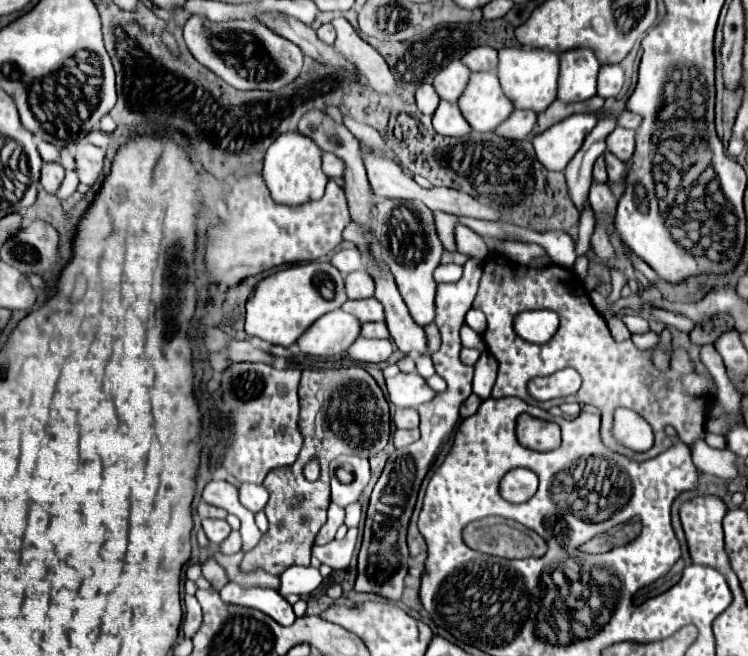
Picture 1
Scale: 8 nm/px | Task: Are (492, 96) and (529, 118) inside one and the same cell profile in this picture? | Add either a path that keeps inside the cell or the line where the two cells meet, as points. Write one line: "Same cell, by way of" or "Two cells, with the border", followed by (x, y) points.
Two cells, with the border (495, 132), (502, 122), (509, 119), (515, 109)

